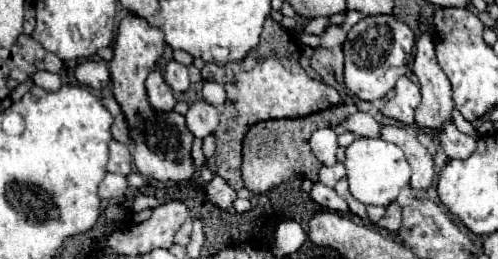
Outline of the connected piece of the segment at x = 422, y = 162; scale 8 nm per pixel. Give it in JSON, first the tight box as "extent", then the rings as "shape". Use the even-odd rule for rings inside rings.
{"extent":[381,126,435,190],"shape":[[[381,126],[381,138],[397,144],[405,152],[405,158],[407,158],[411,172],[413,172],[409,186],[415,190],[427,190],[433,182],[433,176],[435,176],[433,158],[427,152],[427,148],[419,144],[417,136],[409,134],[401,126]]]}

